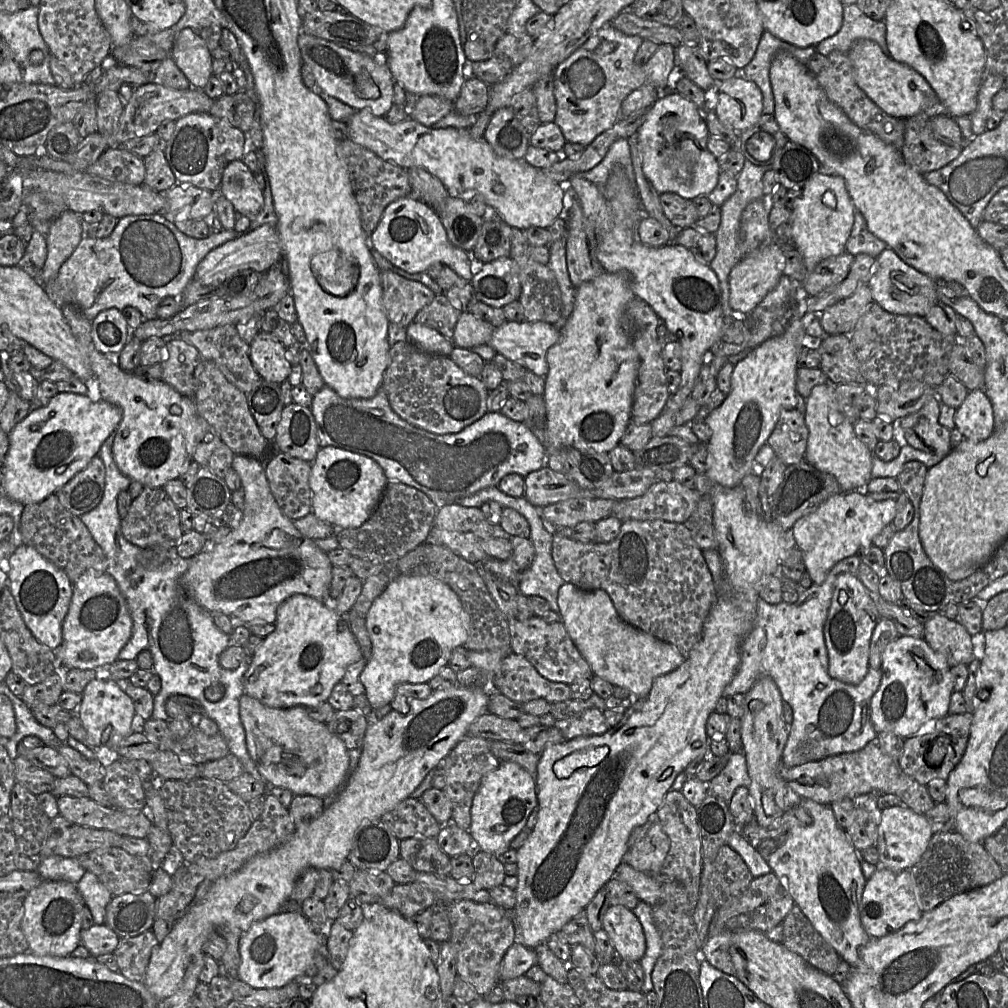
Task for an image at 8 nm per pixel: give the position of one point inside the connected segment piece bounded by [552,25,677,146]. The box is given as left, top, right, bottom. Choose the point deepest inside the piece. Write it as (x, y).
(590, 85)

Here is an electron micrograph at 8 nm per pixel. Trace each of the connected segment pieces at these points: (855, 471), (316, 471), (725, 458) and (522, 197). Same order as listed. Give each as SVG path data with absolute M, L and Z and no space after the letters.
M830 382L815 386L806 399L805 423L809 430L804 459L817 469L833 475L842 492L862 490L872 478L873 452L857 437L854 425L842 413Z
M332 446L320 448L315 460L311 463L309 478L312 491L312 513L333 525L335 530L360 527L376 509L387 483L388 479L383 469L373 459Z
M793 315L788 321L783 334L771 337L750 350L748 355L734 365L731 375L731 391L724 402L706 418L705 423L711 429L711 437L706 443L709 460L707 477L714 483L735 487L740 485L742 479L756 468L755 457L761 447L766 444L772 433L780 414L783 411L796 409L796 371L800 347L803 343L805 326L802 318Z
M366 110L356 111L345 123L345 128L347 139L374 152L381 159L404 169L426 170L444 184L451 197L475 190L510 227L523 231L530 227L548 228L560 217L563 210L565 192L558 182L549 178L543 169L532 166L523 159L509 159L497 155L485 139L472 137L470 128L435 129L423 126L410 118L398 124L389 124L383 117L376 117Z

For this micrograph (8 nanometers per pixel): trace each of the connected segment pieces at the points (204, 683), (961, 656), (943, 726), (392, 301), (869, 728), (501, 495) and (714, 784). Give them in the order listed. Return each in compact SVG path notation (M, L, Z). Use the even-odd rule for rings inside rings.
M112 433L101 445L98 456L105 466L105 489L99 505L80 516L94 540L102 548L108 567L106 572L116 581L124 596L133 620L132 634L122 648L118 659L134 660L142 651L149 651L153 658L153 672L161 679L161 690L154 696L153 716L168 720L166 701L181 694L198 700L205 714L214 720L230 750L237 757L239 737L233 734L231 725L240 720L240 697L244 694L243 677L251 664L251 656L234 670L221 666L220 655L230 646L230 635L223 633L214 623L212 613L192 600L182 585L182 577L189 567L189 559L170 552L164 563L157 567L142 564L143 549L130 543L121 532L121 517L117 508L117 496L126 491L131 479L117 467L112 445ZM215 685L225 689L221 700L213 702L206 697L206 690Z
M938 613L928 614L923 620L922 638L946 658L950 667L959 664L967 666L975 659L972 636L959 621L947 619Z
M948 714L939 720L931 720L916 735L904 738L903 751L897 764L908 776L923 785L935 779L947 781L952 770L962 759L970 736L973 714Z
M380 271L382 302L391 324L407 327L436 294L422 283L407 280L392 271Z
M859 554L839 561L822 583L805 589L795 603L782 601L772 605L759 598L754 628L741 646L739 669L723 690L723 697L728 698L734 694L747 694L763 677L774 681L783 701L793 710L793 721L781 758L782 765L787 768L831 755L855 752L877 738L869 706L881 683L881 670L869 668L857 685L832 678L828 673L828 653L823 634L837 575L856 574L861 563Z
M496 486L484 488L471 496L458 499L455 501L455 503L464 507L480 508L482 504L488 501L495 501L503 507L508 507L516 510L529 523L531 531L529 539L532 541L535 548L535 557L530 567L521 573L518 591L528 597L533 595L543 597L549 603L550 609L556 613L559 613L558 591L559 588L565 583L565 581L559 574L552 557L552 541L554 530L549 528L547 523L543 520L539 507L530 504L523 496L509 496Z
M739 752L731 754L727 765L708 782L708 785L717 796L729 802L737 788L740 786L748 788L750 783L746 757L743 752Z

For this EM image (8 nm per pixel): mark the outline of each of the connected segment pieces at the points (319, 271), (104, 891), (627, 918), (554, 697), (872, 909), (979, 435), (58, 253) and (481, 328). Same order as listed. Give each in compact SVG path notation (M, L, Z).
M329 249L328 252L323 253L325 259L312 260L312 272L319 284L334 295L348 296L358 284L360 266L352 260L350 252L341 249Z
M85 871L76 887L92 913L94 924L105 924L106 907L114 897L113 894L89 871Z
M621 905L609 906L602 925L620 958L640 962L646 951L646 940L633 910Z
M514 652L503 658L492 685L496 692L519 704L539 698L549 703L572 699L570 685L548 680L525 657Z
M881 864L866 882L861 902L860 920L864 930L871 938L881 938L901 929L910 921L919 919L920 908L918 888L910 870L894 872Z
M982 389L969 391L954 414L955 427L964 438L983 441L994 431L994 413L991 402Z
M64 211L56 218L47 234L47 260L39 272L39 281L45 289L58 274L61 265L72 255L86 235L86 224L81 213Z
M462 312L451 340L456 347L471 349L488 344L494 330L495 327L490 321L478 319L472 313Z

